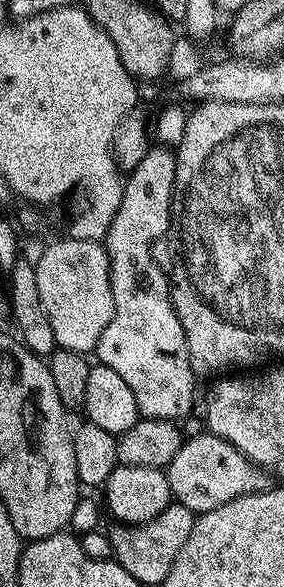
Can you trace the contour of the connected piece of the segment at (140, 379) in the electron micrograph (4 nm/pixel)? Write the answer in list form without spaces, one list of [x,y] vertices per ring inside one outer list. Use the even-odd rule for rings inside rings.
[[[164,146],[151,147],[125,177],[120,210],[116,210],[104,241],[110,259],[114,313],[100,334],[96,360],[128,382],[145,419],[178,422],[194,408],[196,377],[188,358],[184,326],[180,326],[170,297],[171,281],[154,261],[154,244],[172,228],[175,178],[175,153]]]

